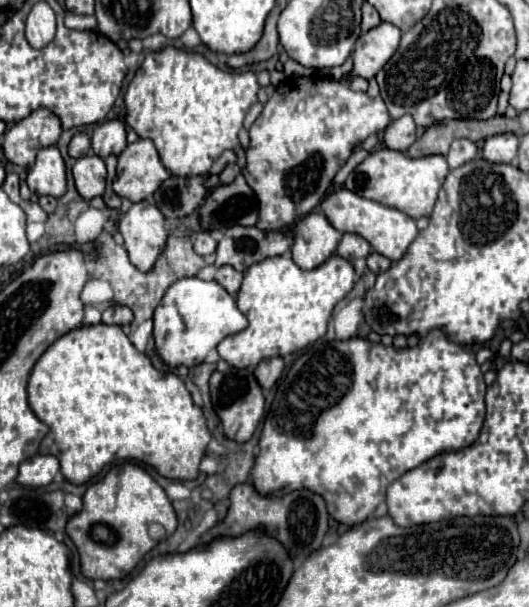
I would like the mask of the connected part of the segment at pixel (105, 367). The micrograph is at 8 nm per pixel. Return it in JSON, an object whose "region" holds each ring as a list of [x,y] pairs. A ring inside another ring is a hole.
{"region":[[[83,326],[61,336],[35,364],[27,392],[35,416],[49,424],[49,434],[43,438],[39,452],[57,456],[63,476],[73,484],[89,482],[119,458],[151,464],[161,476],[171,480],[193,480],[199,476],[199,464],[211,440],[201,406],[193,402],[185,382],[173,372],[167,372],[167,376],[159,372],[131,344],[121,326]]]}

